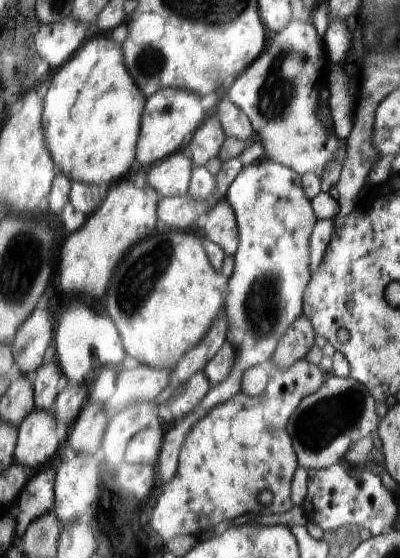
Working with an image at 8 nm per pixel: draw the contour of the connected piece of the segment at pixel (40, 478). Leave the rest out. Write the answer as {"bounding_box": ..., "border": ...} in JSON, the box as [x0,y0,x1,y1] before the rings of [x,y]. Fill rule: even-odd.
{"bounding_box":[18,464,58,539],"border":[[[49,464],[32,474],[18,501],[23,512],[23,516],[19,516],[19,539],[27,534],[33,522],[56,510],[57,478],[58,468]]]}

